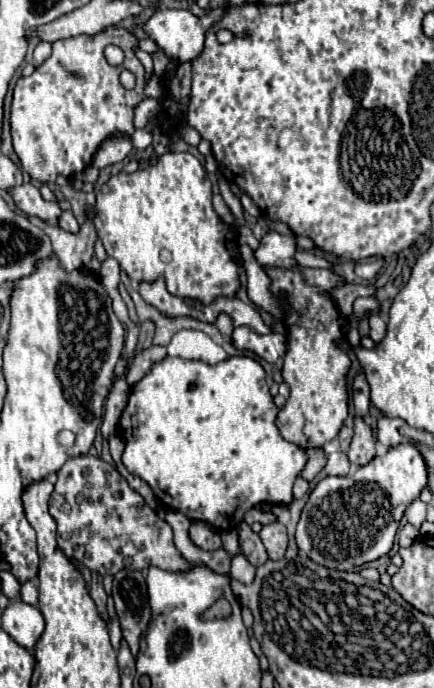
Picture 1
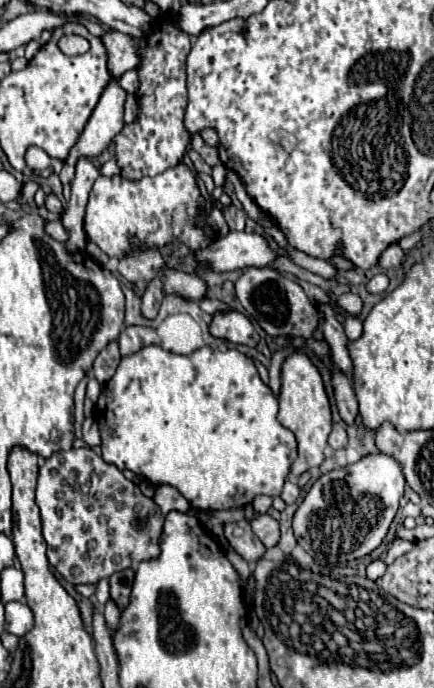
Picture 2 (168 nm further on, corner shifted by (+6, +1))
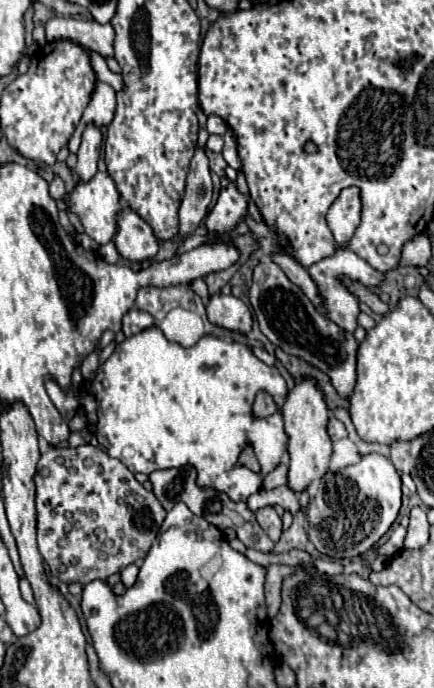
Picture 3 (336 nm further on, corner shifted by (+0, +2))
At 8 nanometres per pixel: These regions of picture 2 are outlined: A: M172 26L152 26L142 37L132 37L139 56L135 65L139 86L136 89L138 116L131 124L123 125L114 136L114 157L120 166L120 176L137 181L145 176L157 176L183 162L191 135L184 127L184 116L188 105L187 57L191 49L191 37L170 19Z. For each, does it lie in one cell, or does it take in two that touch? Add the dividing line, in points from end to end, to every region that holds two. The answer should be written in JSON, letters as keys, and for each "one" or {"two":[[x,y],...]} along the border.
{"A":"one"}

